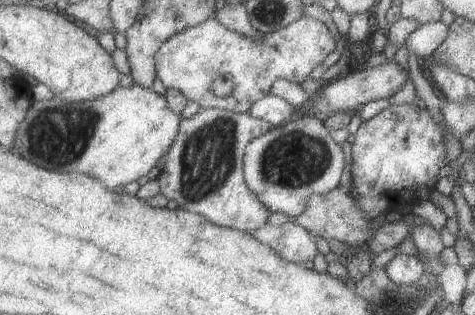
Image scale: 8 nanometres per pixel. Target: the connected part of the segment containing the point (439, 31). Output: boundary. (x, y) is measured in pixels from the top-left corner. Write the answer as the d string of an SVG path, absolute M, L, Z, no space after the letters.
M443 21L422 24L409 34L404 46L409 52L424 60L441 46L447 34L449 34L449 27Z

